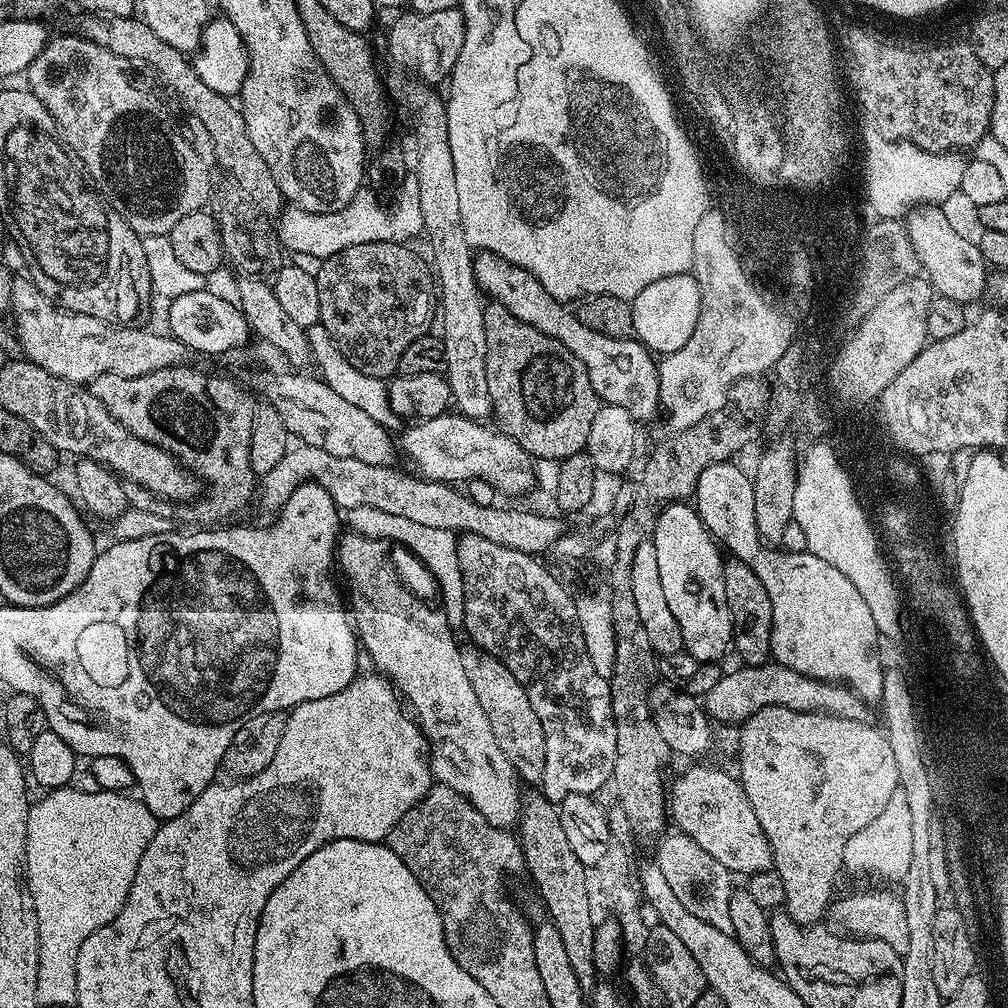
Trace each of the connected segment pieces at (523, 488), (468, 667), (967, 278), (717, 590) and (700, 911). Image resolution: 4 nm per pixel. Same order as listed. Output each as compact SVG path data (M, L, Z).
M447 412L433 419L417 421L416 425L403 431L402 446L407 456L416 464L416 469L425 479L437 480L440 483L456 484L463 480L484 479L486 483L499 493L520 494L528 491L536 484L535 461L529 452L524 450L518 442L501 432L499 429L488 428L489 425L481 421L474 421L457 412Z
M464 646L460 653L462 667L470 678L470 686L474 686L474 694L490 722L490 730L494 730L494 738L498 738L498 746L502 746L502 754L510 758L516 775L525 785L539 785L542 770L546 770L546 738L542 734L542 721L538 714L534 714L534 706L530 706L526 690L518 678L514 678L514 674L510 674L510 670L506 670L506 666L486 650Z
M917 206L911 209L906 216L906 227L910 234L910 242L914 246L914 254L918 254L923 275L932 285L935 295L945 300L953 300L959 304L971 305L971 300L976 300L986 292L986 276L984 268L986 261L980 253L980 245L975 239L967 240L954 225L948 221L948 216L940 206Z
M688 502L667 504L660 512L650 539L654 550L658 550L662 591L678 621L678 630L682 630L684 651L702 662L723 661L724 651L732 648L732 619L726 602L725 557L720 556L717 541L712 539L708 527Z
M679 830L673 833L673 836L665 835L665 840L657 846L654 863L662 870L662 875L666 877L670 890L674 890L678 902L682 902L682 906L686 906L694 918L702 918L702 922L710 922L710 926L732 933L734 922L730 922L730 898L734 891L733 873L722 866L718 858L710 858L710 854L706 854L706 850L702 850L694 838L685 836Z

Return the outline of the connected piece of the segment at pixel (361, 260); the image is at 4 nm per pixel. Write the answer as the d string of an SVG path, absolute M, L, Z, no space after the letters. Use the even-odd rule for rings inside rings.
M383 240L356 243L319 263L315 277L318 282L320 322L326 326L342 354L352 366L382 379L393 377L398 370L406 346L431 331L438 308L438 288L431 265L401 241Z

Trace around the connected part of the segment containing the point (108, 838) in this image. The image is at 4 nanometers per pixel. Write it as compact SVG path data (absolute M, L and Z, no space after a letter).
M69 786L49 791L44 796L28 809L24 851L26 891L38 922L38 998L44 1006L72 1006L76 1003L78 990L78 950L82 950L82 942L86 942L94 930L118 918L130 894L138 862L142 862L142 854L146 846L150 846L150 838L154 838L158 821L154 814L150 814L143 799L124 792L84 792L78 787Z

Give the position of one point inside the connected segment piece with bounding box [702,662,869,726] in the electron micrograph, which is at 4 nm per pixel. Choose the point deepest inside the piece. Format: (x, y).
(739, 694)

